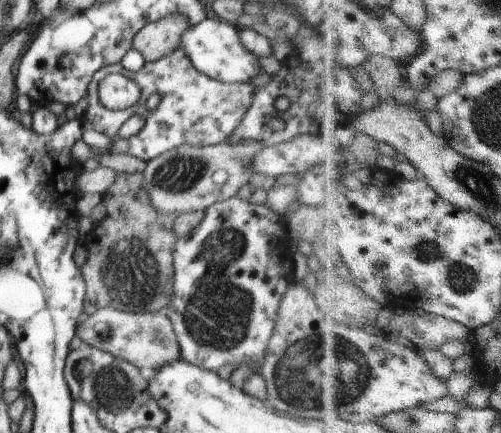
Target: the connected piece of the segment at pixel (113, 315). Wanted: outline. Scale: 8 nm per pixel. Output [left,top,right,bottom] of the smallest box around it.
[76,308,182,374]

